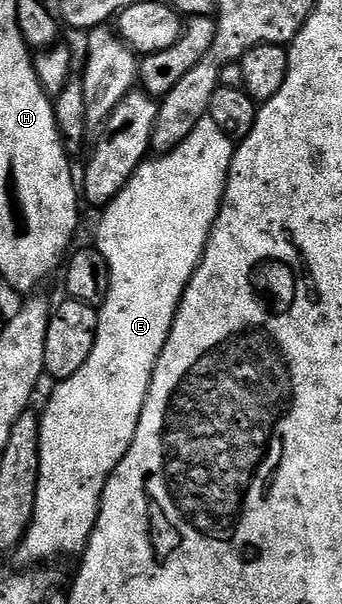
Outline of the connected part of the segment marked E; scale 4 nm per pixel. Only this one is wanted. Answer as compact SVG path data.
M203 117L188 133L188 137L179 147L171 151L159 154L157 157L147 158L134 171L134 175L126 184L124 189L111 203L106 204L101 212L102 220L98 223L98 243L96 249L108 261L110 270L110 288L108 297L103 301L98 312L98 332L96 341L92 345L92 353L88 353L88 361L72 373L72 377L61 380L58 387L50 395L50 400L46 403L46 408L40 411L40 430L42 440L38 442L38 484L36 485L36 501L34 502L34 515L30 519L30 527L26 530L22 542L16 548L19 564L22 565L42 565L47 561L54 561L58 554L77 556L86 546L90 539L90 534L94 531L94 526L98 520L98 510L102 504L102 494L106 488L106 482L110 479L110 474L116 469L116 465L128 453L128 449L134 440L136 425L140 421L142 406L146 400L146 394L150 388L150 382L154 376L154 370L158 364L160 353L170 336L170 330L174 324L174 318L178 312L178 306L182 300L182 295L186 291L186 286L190 283L190 278L194 275L194 270L202 263L202 254L206 251L206 246L210 240L210 231L214 228L214 222L218 216L218 210L222 207L222 200L226 198L226 178L230 172L230 162L234 156L235 140L230 139L222 132L220 125L216 125L208 117Z

